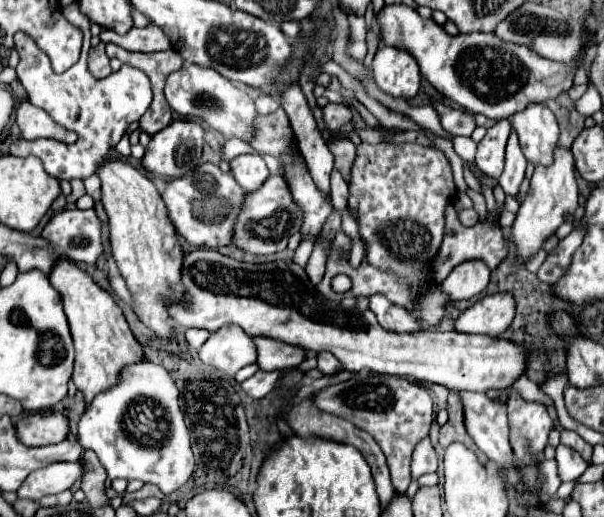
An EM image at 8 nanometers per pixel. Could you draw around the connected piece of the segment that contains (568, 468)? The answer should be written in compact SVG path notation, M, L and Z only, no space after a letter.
M562 443L556 447L556 461L562 481L574 481L588 469L588 463L582 459L582 455Z

